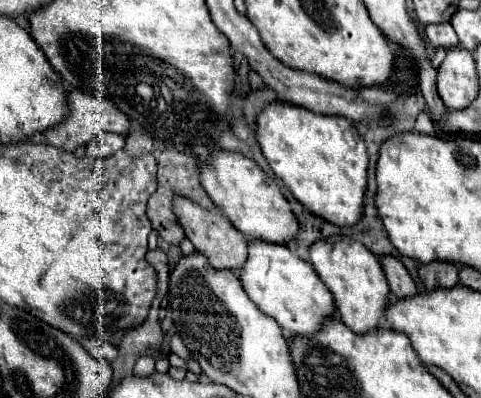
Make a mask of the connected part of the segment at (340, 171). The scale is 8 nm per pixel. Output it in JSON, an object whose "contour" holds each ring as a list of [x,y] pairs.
{"contour":[[[274,101],[258,115],[256,139],[274,175],[284,181],[284,185],[310,213],[340,227],[350,227],[362,217],[364,193],[368,187],[368,153],[364,143],[357,143],[357,135],[348,119],[338,115],[316,115],[304,107]]]}

